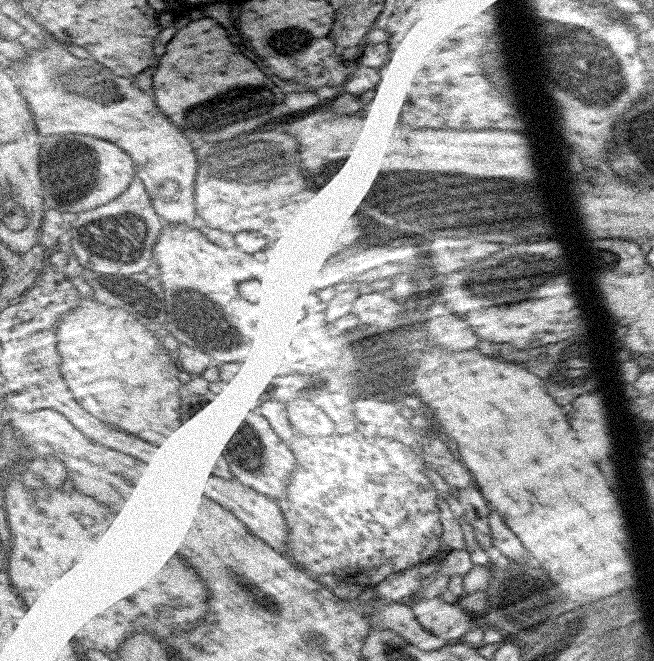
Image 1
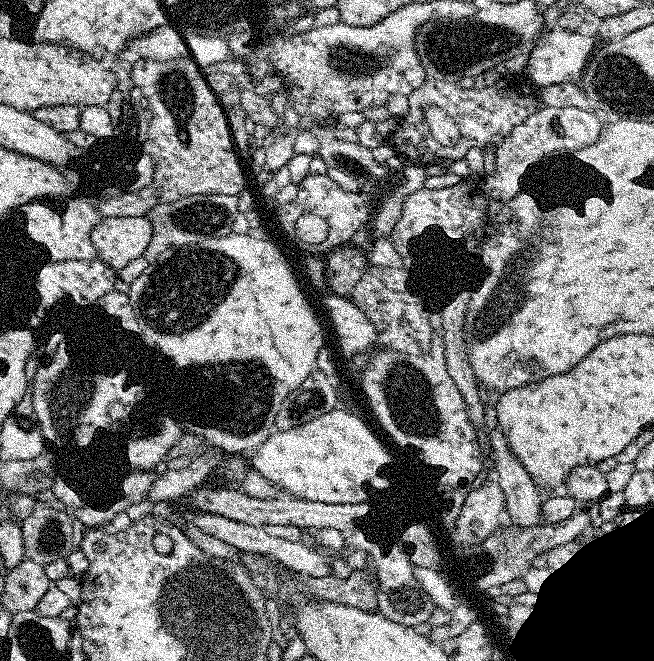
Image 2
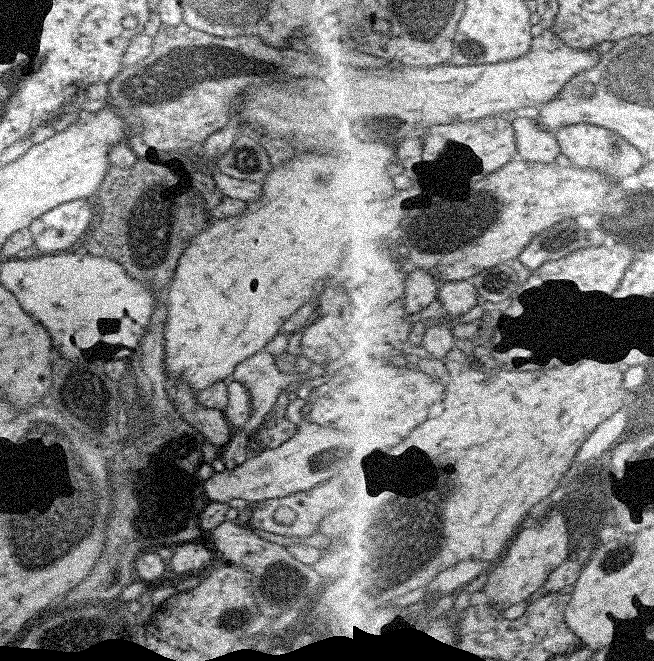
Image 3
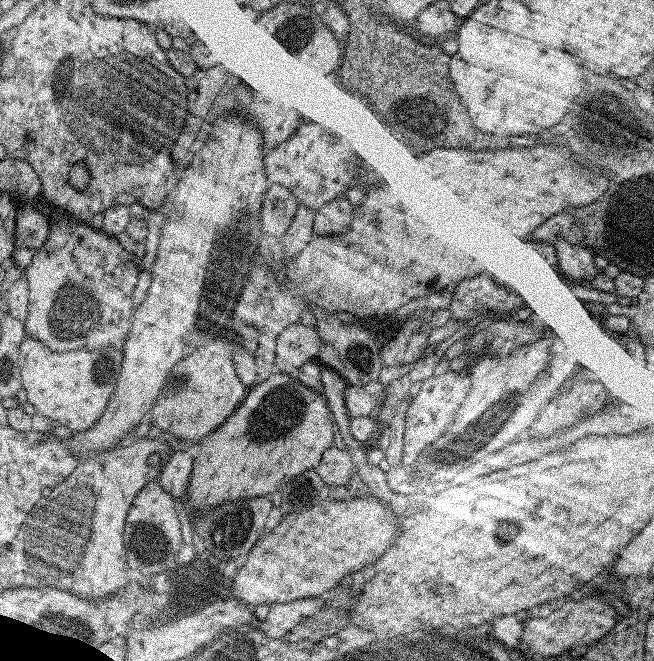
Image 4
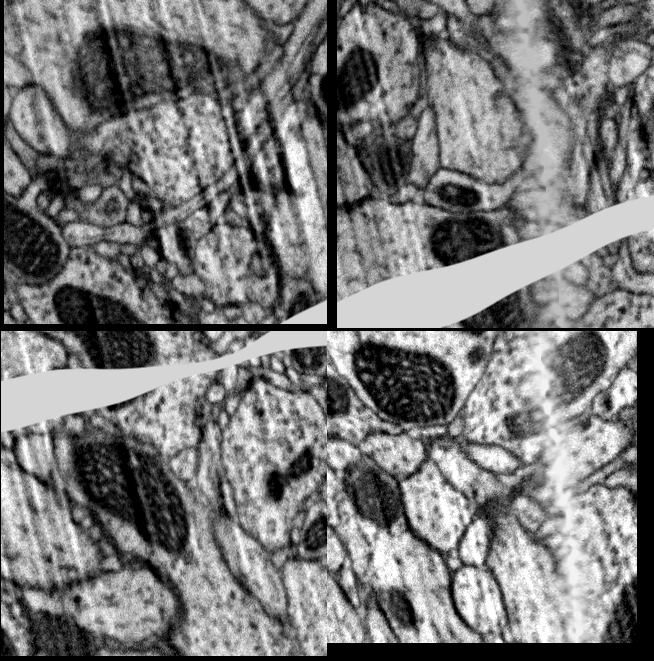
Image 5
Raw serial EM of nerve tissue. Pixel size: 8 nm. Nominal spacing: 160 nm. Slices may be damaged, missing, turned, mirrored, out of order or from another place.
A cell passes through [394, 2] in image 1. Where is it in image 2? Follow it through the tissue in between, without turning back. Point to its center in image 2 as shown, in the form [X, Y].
[203, 625]

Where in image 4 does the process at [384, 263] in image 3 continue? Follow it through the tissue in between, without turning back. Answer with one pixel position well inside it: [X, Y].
[361, 400]

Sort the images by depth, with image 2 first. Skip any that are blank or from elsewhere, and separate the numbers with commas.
2, 5, 3, 4, 1

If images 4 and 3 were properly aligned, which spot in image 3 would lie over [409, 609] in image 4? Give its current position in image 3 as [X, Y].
[566, 427]

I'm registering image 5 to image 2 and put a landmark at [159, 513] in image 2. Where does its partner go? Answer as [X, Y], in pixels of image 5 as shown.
[626, 250]

